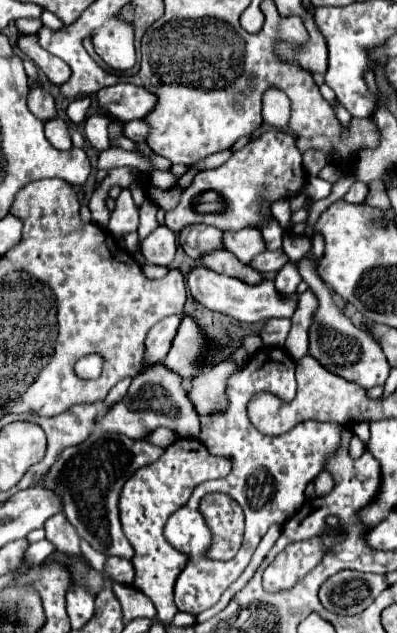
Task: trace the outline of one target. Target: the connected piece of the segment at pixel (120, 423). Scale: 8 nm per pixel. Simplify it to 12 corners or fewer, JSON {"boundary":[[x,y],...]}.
{"boundary":[[165,363],[133,379],[95,427],[197,439],[199,415]]}

